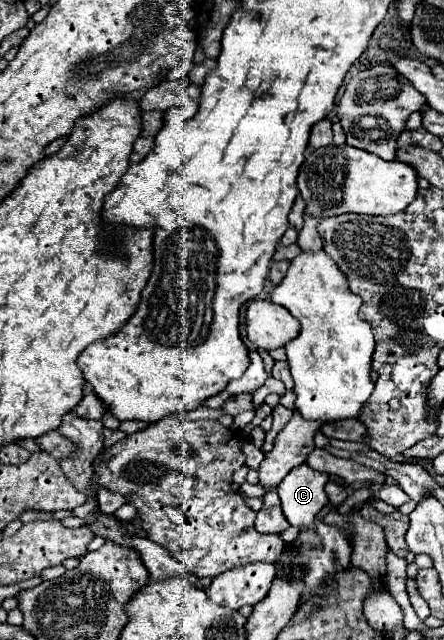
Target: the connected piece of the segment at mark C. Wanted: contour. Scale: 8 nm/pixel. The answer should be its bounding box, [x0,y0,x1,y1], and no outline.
[278,463,328,527]

